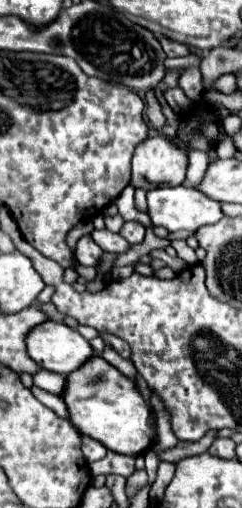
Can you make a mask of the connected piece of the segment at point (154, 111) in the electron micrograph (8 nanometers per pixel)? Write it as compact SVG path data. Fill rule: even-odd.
M147 91L147 109L145 109L145 115L147 115L147 123L151 123L151 127L155 129L161 129L165 125L165 117L161 113L161 105L155 97L153 91Z

